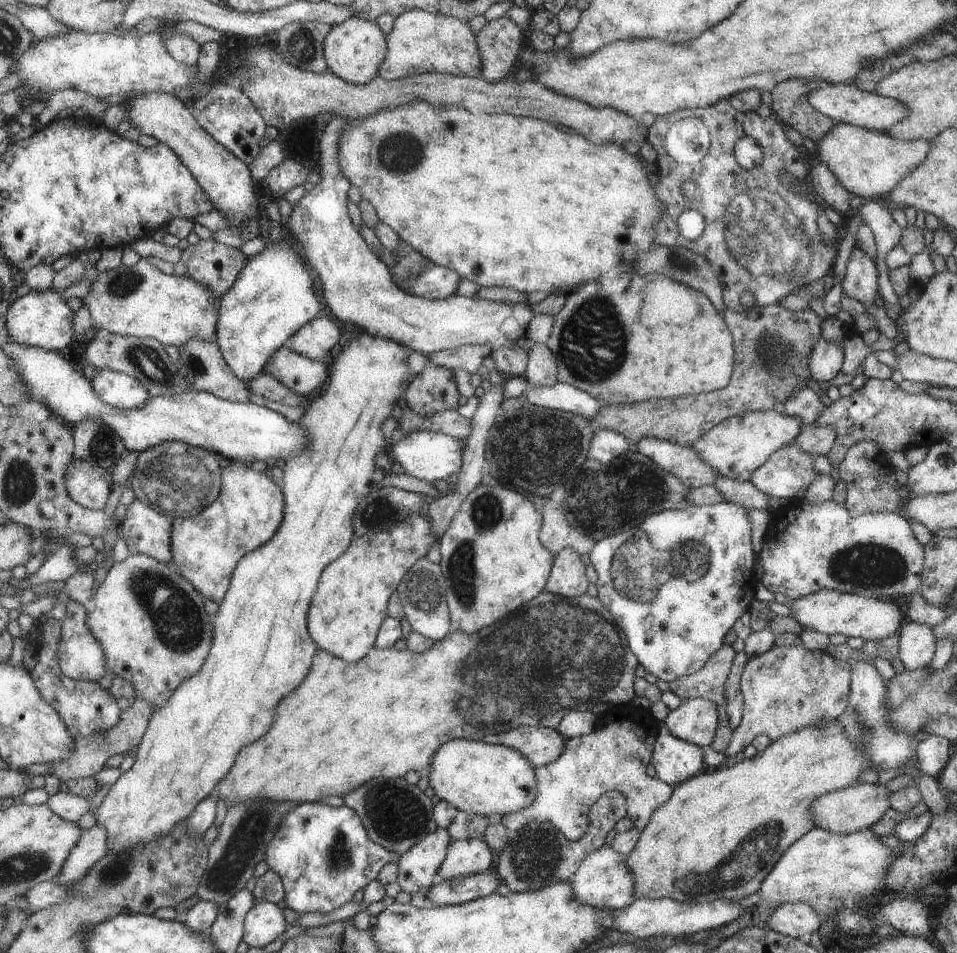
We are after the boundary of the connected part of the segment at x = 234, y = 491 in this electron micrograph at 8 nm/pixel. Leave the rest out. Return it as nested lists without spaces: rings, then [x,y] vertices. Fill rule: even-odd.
[[[231,460],[221,473],[221,490],[216,500],[195,516],[172,519],[172,563],[206,599],[223,600],[240,558],[264,545],[279,528],[284,516],[283,497],[281,490],[267,476],[263,476],[263,472],[252,470],[248,463]]]

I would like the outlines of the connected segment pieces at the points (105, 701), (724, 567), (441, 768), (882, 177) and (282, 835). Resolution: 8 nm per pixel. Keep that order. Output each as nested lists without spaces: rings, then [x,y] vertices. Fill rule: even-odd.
[[[44,618],[41,622],[42,637],[39,641],[37,664],[30,671],[42,697],[64,718],[74,738],[104,733],[118,725],[121,718],[119,702],[109,689],[96,681],[78,681],[64,673],[60,665],[59,645],[62,637],[62,622]]]
[[[721,501],[712,505],[687,505],[682,509],[669,509],[655,514],[647,515],[637,526],[623,530],[619,534],[611,534],[605,538],[599,538],[592,549],[589,551],[591,566],[596,570],[596,597],[608,607],[609,612],[616,618],[617,626],[625,633],[628,639],[629,650],[636,655],[639,663],[646,672],[656,676],[663,682],[671,682],[674,678],[684,677],[685,675],[695,673],[699,670],[716,652],[717,649],[723,648],[723,636],[731,626],[735,626],[737,620],[741,618],[741,610],[747,611],[749,602],[753,600],[755,584],[758,580],[753,580],[753,549],[749,542],[749,534],[752,534],[752,525],[748,519],[748,509],[745,507]]]
[[[451,739],[444,742],[433,753],[428,766],[429,784],[437,798],[448,802],[455,810],[486,816],[514,813],[532,804],[537,794],[535,767],[518,750],[503,745],[492,745],[483,741],[468,741],[467,739]]]
[[[837,123],[815,144],[820,162],[826,164],[826,168],[851,196],[861,196],[864,200],[873,200],[881,194],[889,194],[904,176],[924,161],[931,149],[931,142],[927,139],[901,140],[882,131],[847,123]]]
[[[319,802],[299,804],[295,810],[285,814],[264,851],[264,860],[268,868],[281,878],[285,904],[299,915],[327,914],[348,903],[357,890],[361,890],[363,886],[375,879],[383,864],[396,863],[397,859],[397,853],[374,843],[368,837],[368,831],[365,830],[359,815],[352,808],[345,805],[325,806]]]

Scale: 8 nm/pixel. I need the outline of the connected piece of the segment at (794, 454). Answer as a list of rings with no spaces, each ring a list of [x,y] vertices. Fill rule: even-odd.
[[[787,443],[755,469],[749,481],[768,497],[791,498],[799,490],[806,491],[815,475],[819,474],[813,468],[813,461],[814,458],[799,450],[795,443]]]

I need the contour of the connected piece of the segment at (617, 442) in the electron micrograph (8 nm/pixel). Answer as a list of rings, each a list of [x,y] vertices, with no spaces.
[[[601,429],[592,434],[587,456],[600,462],[601,466],[609,464],[616,456],[623,454],[629,448],[628,440],[619,433],[609,429]]]

